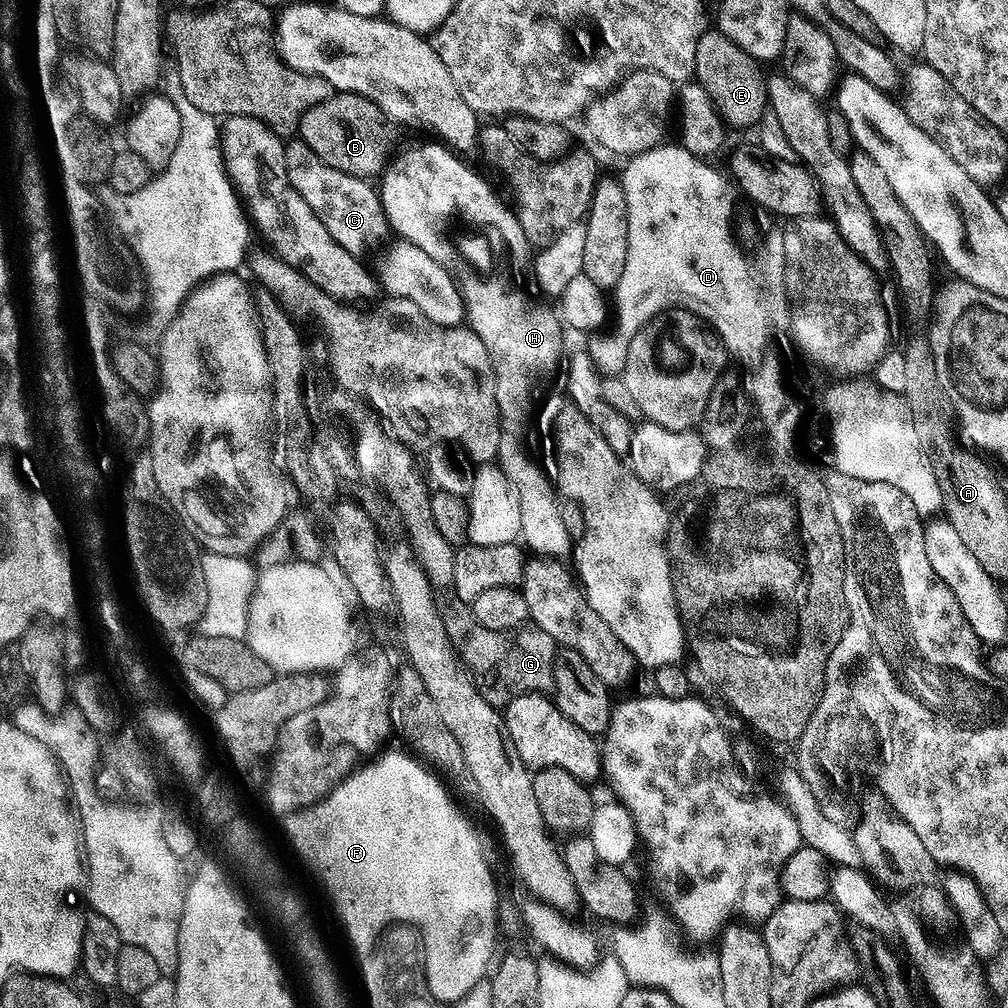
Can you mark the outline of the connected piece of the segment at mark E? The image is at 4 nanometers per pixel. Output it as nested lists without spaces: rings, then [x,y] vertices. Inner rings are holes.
[[[705,30],[698,38],[698,51],[694,54],[695,83],[701,84],[716,103],[720,115],[729,125],[738,124],[742,128],[759,125],[768,107],[768,82],[761,61],[756,60],[742,46],[734,46],[726,34],[719,30]]]

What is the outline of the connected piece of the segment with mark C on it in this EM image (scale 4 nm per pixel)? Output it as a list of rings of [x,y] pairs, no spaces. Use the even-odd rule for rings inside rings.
[[[301,138],[289,139],[285,152],[290,182],[305,199],[306,206],[310,206],[326,230],[330,230],[334,242],[338,242],[342,250],[363,257],[367,248],[378,247],[390,235],[384,203],[371,179],[355,177],[327,165]]]

